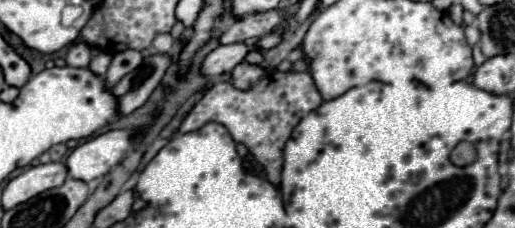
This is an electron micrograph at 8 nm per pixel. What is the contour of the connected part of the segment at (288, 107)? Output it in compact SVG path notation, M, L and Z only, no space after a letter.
M281 72L281 86L267 86L271 82L259 80L247 90L239 90L229 82L213 84L205 96L193 106L193 110L181 122L179 132L191 132L201 128L207 122L221 122L233 136L235 142L245 144L257 162L265 168L267 180L275 186L281 182L281 168L283 168L283 148L289 140L291 130L299 124L303 114L307 116L315 110L323 98L315 88L315 82L309 72Z

